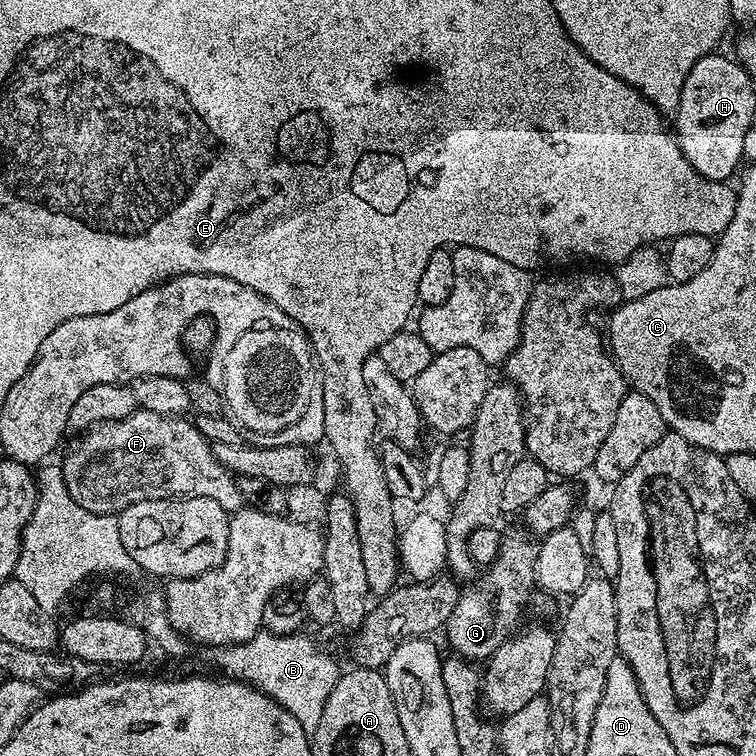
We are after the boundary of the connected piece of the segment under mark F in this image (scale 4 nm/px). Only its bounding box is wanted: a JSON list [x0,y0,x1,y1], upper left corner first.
[62,408,245,514]

